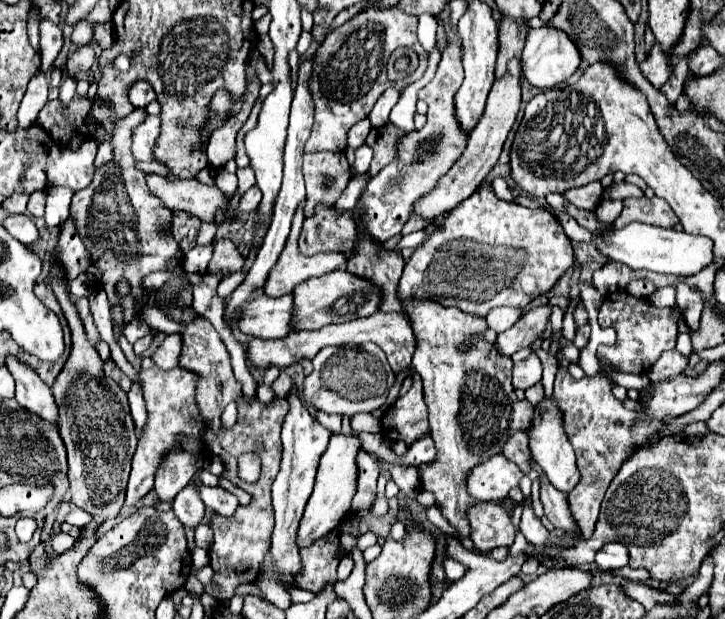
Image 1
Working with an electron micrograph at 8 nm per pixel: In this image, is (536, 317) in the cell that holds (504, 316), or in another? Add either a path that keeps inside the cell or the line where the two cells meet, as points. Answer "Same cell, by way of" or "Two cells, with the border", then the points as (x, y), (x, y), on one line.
Two cells, with the border (498, 335), (502, 334), (503, 332), (506, 332), (507, 330), (510, 330), (521, 319), (521, 316), (524, 314), (524, 311)

